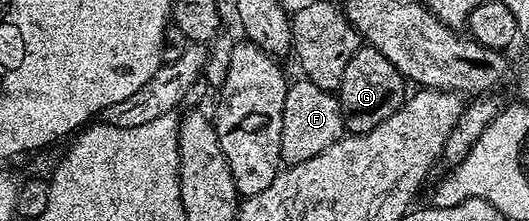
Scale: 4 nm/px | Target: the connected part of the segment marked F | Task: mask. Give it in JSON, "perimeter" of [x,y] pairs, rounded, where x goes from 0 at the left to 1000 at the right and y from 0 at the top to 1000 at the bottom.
{"perimeter":[[[575,357],[548,380],[539,407],[535,484],[535,593],[531,597],[531,724],[539,738],[578,729],[626,665],[641,624],[654,615],[652,525],[645,511],[645,462],[624,407],[595,394],[595,376]]]}

